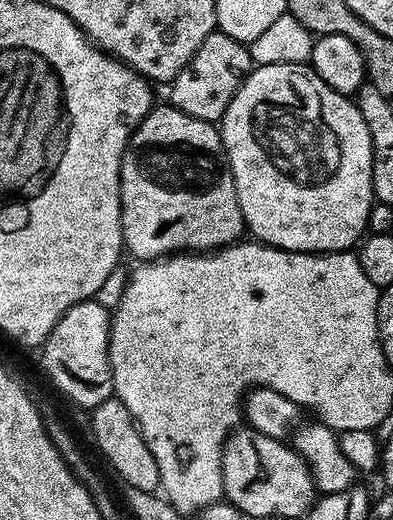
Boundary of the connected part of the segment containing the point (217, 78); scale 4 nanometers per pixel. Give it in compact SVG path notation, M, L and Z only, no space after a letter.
M220 32L211 33L207 36L207 40L203 40L203 44L199 44L195 56L191 56L189 63L173 78L172 105L187 112L187 116L195 116L204 122L220 123L235 92L254 66L246 43Z

